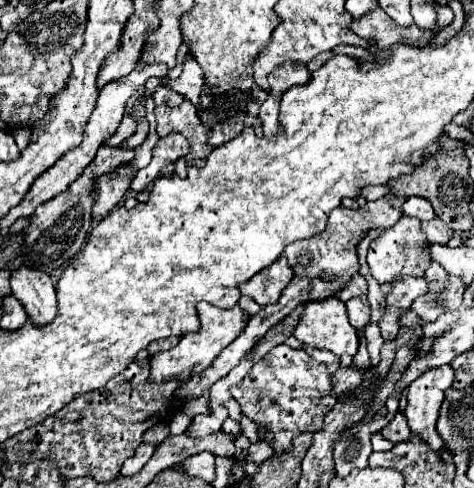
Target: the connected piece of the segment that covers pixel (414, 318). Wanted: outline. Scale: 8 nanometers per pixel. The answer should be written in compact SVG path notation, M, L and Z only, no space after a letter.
M410 308L410 310L406 310L406 314L400 318L400 326L402 328L408 328L408 330L414 330L416 326L420 326L420 316L418 314L414 314L414 310Z

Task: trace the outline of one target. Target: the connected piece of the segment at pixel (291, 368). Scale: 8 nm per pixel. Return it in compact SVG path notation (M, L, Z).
M280 344L252 366L242 384L232 388L232 396L242 406L244 416L274 432L272 448L276 454L280 454L290 448L296 434L316 432L322 428L324 416L336 404L330 388L330 372L326 366L310 358L304 350L294 350L286 344Z

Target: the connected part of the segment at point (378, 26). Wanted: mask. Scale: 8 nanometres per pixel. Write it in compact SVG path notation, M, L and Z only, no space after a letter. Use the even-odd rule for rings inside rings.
M376 8L368 16L354 18L352 30L362 38L374 38L376 40L374 50L380 50L380 52L390 50L394 44L410 44L420 48L420 46L426 46L428 40L432 38L432 32L426 34L418 26L404 28L404 26L398 26L396 22L390 22L390 16L382 8Z

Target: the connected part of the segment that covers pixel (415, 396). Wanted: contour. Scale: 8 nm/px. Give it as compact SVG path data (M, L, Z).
M446 364L434 370L426 370L408 386L408 406L404 414L408 418L410 430L414 434L420 434L432 450L440 450L444 446L442 438L436 432L436 420L442 398L452 386L452 382L454 368Z

